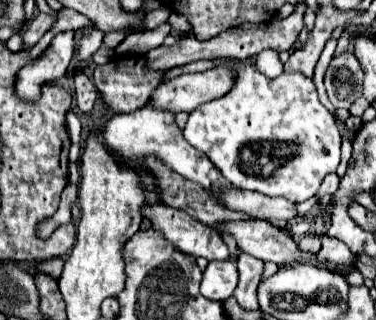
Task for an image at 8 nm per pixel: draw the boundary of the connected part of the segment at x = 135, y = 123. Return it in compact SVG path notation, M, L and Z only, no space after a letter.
M143 106L141 110L135 110L131 114L115 114L103 126L103 142L113 154L125 160L153 156L161 160L165 166L169 166L171 170L175 170L177 174L181 174L183 178L201 184L205 190L221 190L231 186L221 176L221 172L213 166L213 162L205 158L205 154L201 154L199 150L189 146L189 142L185 142L185 136L177 128L175 116L171 112L161 112L151 106Z

